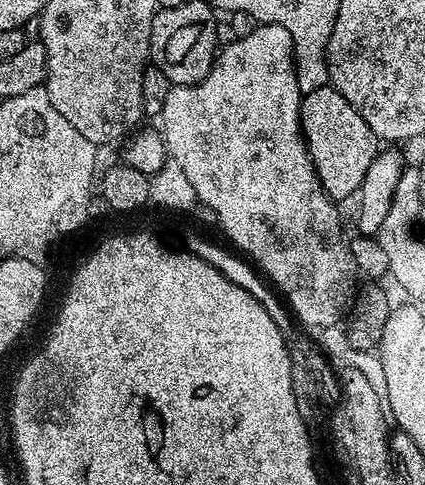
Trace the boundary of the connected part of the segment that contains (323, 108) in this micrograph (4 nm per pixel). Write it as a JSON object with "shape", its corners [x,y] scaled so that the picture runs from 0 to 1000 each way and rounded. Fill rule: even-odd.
{"shape":[[[784,179],[748,181],[720,192],[704,219],[704,256],[713,262],[713,285],[722,291],[722,307],[741,344],[746,367],[772,404],[791,416],[805,416],[814,404],[833,406],[859,371],[885,320],[896,311],[892,282],[868,268],[868,252],[840,235],[840,227]]]}

